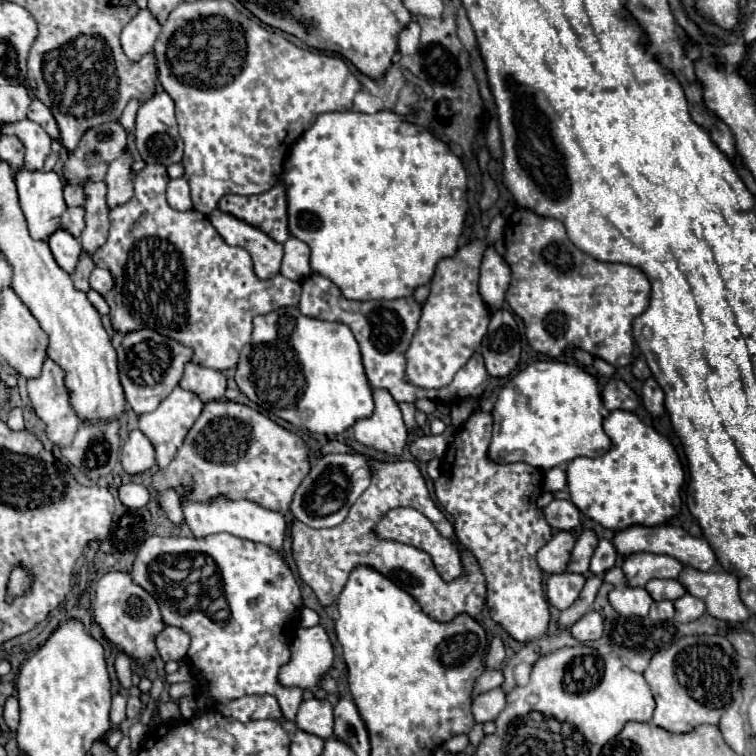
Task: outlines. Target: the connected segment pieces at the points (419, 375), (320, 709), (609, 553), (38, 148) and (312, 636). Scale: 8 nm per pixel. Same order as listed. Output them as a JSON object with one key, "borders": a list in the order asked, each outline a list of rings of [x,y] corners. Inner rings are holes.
{"borders":[[[[501,214],[497,215],[483,240],[469,242],[469,245],[457,251],[455,257],[443,259],[437,265],[437,271],[429,283],[429,297],[423,305],[419,327],[407,349],[407,367],[405,367],[407,383],[425,389],[447,387],[455,377],[455,373],[479,349],[479,343],[487,333],[487,323],[491,317],[477,289],[481,253],[488,245],[503,239],[505,226],[505,218]]],[[[311,697],[301,703],[295,723],[307,733],[329,739],[333,735],[333,705],[327,699]]],[[[599,539],[595,553],[591,557],[591,573],[593,575],[603,575],[605,571],[609,571],[617,561],[617,553],[611,541],[607,539]]],[[[23,119],[17,123],[1,125],[3,133],[17,135],[25,145],[25,167],[27,169],[43,169],[47,155],[51,153],[51,137],[37,123]]],[[[321,625],[299,627],[289,651],[291,659],[279,669],[279,683],[311,693],[321,689],[321,679],[333,667],[333,647],[325,629]]]]}

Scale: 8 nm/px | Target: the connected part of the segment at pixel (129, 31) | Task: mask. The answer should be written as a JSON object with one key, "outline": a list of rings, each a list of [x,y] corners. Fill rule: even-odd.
{"outline":[[[139,9],[139,13],[127,23],[127,27],[121,33],[123,51],[131,59],[137,59],[139,55],[153,49],[159,31],[161,31],[159,19],[155,19],[155,15],[151,15],[149,9]]]}

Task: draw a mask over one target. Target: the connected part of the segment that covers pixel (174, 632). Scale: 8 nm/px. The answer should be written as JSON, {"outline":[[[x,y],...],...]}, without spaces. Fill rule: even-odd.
{"outline":[[[165,627],[157,635],[157,651],[163,661],[183,659],[187,655],[189,643],[191,643],[189,635],[179,627]]]}

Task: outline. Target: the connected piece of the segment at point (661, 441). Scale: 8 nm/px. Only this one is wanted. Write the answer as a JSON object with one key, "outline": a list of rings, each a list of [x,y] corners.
{"outline":[[[611,411],[603,421],[605,433],[611,437],[613,447],[595,459],[577,457],[567,465],[567,489],[571,501],[583,515],[597,521],[607,529],[625,529],[629,525],[657,527],[667,523],[681,511],[681,487],[685,483],[685,471],[679,461],[679,455],[671,441],[655,431],[653,425],[647,425],[631,411]]]}

